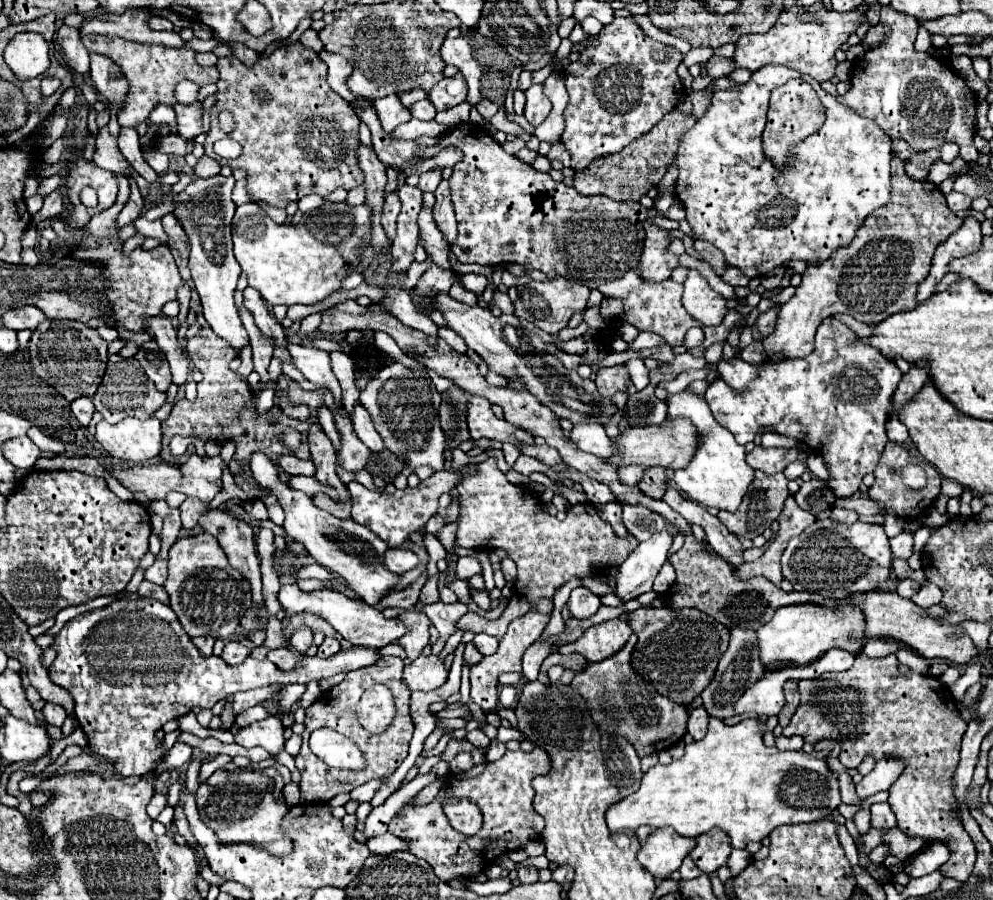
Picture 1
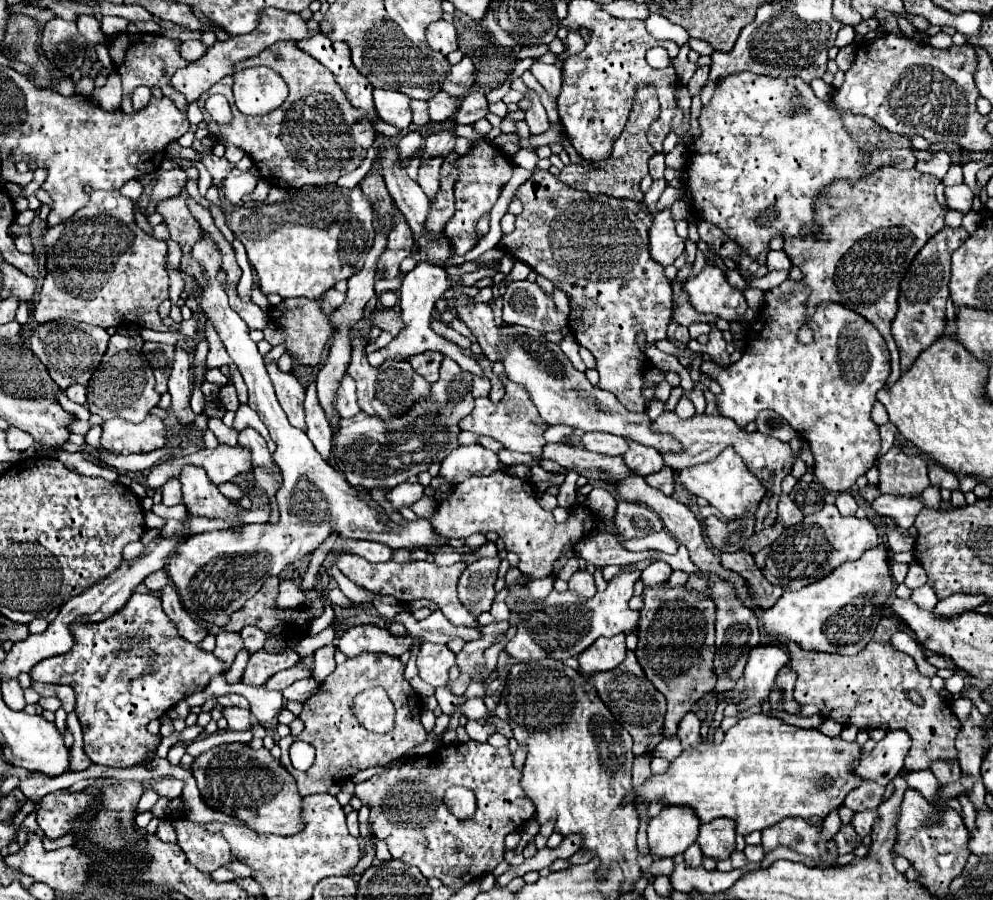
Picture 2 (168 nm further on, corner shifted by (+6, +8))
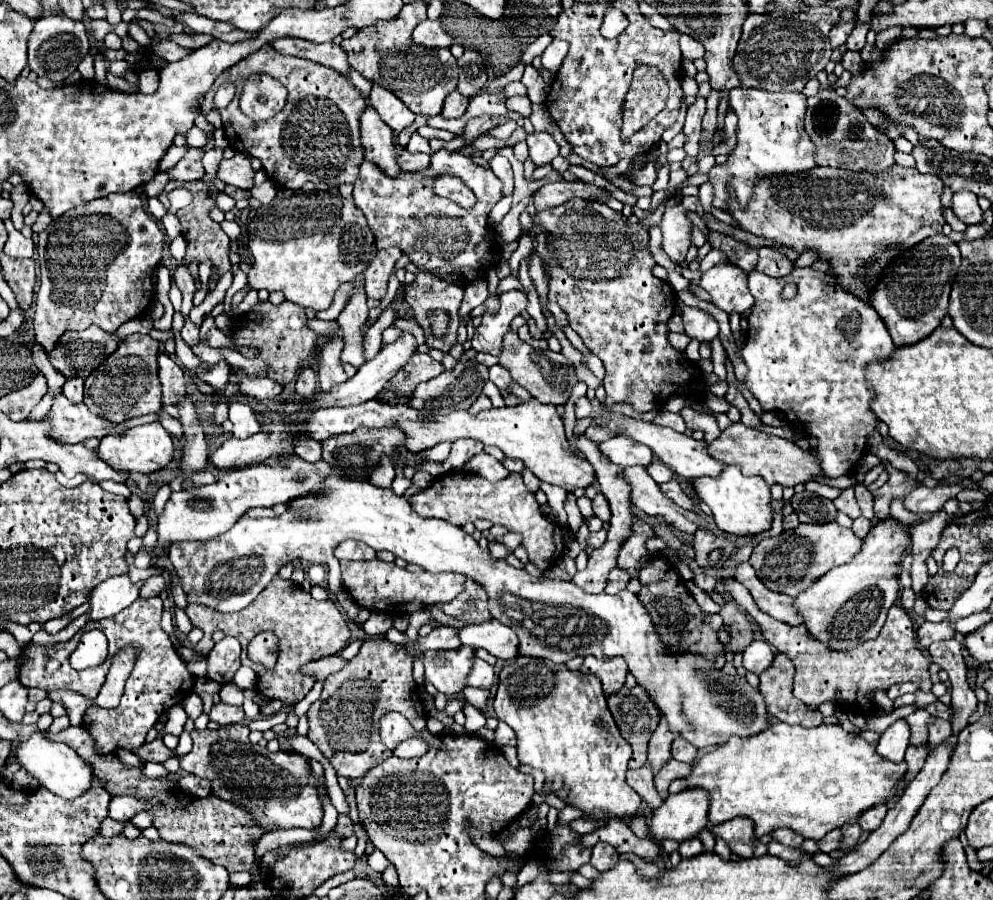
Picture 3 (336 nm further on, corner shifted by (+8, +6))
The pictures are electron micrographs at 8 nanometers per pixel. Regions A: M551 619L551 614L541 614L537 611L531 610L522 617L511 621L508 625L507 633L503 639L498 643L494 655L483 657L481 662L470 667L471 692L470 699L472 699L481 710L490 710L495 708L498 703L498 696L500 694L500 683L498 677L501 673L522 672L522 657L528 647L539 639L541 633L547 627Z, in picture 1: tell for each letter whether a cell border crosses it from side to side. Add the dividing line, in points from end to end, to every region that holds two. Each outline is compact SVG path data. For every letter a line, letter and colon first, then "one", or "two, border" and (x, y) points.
A: one

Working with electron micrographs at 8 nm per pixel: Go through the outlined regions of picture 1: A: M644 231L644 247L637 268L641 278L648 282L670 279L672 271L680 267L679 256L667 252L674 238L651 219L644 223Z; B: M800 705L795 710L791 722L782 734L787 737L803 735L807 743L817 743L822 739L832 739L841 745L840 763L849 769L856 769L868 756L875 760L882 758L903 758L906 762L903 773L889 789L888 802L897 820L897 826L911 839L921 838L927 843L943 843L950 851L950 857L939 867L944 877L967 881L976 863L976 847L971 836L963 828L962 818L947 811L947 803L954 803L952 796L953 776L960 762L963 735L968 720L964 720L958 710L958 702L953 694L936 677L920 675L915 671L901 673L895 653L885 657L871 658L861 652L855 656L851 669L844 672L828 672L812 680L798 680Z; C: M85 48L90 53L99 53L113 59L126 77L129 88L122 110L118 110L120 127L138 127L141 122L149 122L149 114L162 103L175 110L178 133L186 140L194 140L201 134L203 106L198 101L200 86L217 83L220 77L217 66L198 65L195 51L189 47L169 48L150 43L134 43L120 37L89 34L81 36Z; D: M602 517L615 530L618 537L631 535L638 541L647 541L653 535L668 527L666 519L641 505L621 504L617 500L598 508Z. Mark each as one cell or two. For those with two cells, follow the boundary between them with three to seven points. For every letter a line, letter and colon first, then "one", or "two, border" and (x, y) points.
A: one
B: one
C: two, border (200, 85), (182, 79), (173, 90), (174, 97), (182, 104), (190, 104), (196, 99)
D: two, border (623, 504), (621, 519), (629, 534)

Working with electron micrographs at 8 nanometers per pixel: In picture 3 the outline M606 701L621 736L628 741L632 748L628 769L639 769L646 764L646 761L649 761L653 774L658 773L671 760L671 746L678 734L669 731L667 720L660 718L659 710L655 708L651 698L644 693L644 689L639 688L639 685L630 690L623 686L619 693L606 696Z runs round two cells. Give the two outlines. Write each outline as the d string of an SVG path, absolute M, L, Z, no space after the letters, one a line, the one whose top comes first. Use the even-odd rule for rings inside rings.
M639 685L630 690L623 686L619 693L606 696L606 701L621 736L632 748L628 769L643 767L648 761L650 737L660 723L659 710Z
M660 718L660 723L648 744L648 761L653 774L658 773L671 760L671 746L677 736L678 734L669 731L667 720Z

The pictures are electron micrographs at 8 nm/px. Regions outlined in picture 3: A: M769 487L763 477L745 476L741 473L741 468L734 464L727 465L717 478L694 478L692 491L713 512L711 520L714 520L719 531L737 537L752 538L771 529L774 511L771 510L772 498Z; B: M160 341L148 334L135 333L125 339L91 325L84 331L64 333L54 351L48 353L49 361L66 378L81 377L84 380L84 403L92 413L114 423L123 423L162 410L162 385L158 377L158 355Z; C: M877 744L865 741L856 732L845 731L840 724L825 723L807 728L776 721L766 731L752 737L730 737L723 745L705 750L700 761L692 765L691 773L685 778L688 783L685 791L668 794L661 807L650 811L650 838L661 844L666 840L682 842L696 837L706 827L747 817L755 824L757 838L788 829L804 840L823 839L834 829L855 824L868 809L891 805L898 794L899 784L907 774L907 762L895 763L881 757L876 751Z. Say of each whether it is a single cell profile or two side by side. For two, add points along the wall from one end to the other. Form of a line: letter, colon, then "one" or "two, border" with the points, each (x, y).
A: one
B: two, border (124, 339), (104, 360), (84, 380)
C: two, border (687, 787), (700, 787), (709, 794), (707, 814), (709, 825)

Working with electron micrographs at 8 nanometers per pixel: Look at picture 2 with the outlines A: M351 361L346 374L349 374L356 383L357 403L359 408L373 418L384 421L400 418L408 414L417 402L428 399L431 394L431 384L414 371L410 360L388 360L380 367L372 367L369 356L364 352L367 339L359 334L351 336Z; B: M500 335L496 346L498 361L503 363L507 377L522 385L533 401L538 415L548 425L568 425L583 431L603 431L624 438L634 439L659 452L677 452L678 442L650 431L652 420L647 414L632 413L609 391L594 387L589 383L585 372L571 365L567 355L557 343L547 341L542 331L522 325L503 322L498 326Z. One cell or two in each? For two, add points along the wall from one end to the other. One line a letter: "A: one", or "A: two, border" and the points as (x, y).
A: one
B: one

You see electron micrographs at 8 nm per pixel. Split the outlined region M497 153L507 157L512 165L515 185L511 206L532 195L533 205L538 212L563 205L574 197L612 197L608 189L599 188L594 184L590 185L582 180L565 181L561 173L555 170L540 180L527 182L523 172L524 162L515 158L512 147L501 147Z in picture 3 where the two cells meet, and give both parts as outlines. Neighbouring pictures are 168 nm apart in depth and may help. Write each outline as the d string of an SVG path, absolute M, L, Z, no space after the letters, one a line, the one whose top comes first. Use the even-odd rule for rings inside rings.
M501 147L501 149L497 150L499 155L503 155L507 157L512 165L513 175L514 175L514 191L512 194L512 204L514 206L518 204L523 198L530 197L539 191L541 187L548 185L549 183L556 183L558 181L563 181L563 177L560 172L553 170L547 176L540 180L532 180L527 182L524 177L524 162L519 161L513 155L512 147Z
M582 180L576 181L558 181L549 183L541 187L539 191L533 194L533 205L538 212L546 211L551 208L563 205L574 197L612 197L608 189L602 189L594 184L587 184Z

